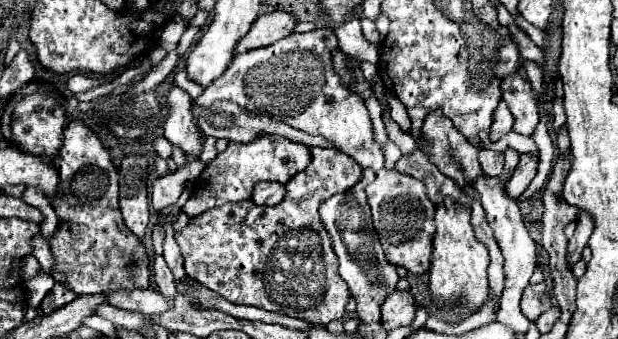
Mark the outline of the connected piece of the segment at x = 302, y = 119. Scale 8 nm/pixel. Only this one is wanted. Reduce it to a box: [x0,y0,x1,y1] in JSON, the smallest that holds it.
[193,27,383,171]

